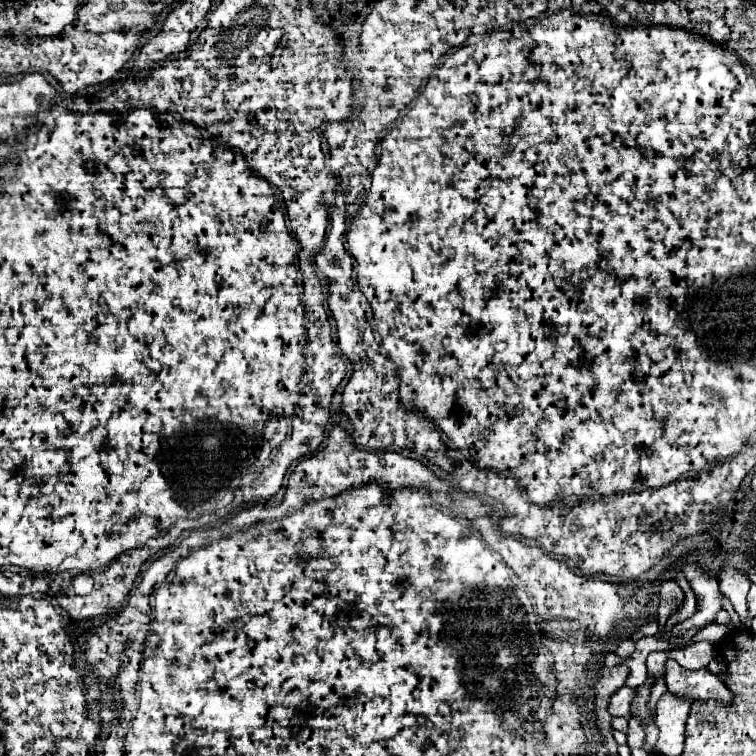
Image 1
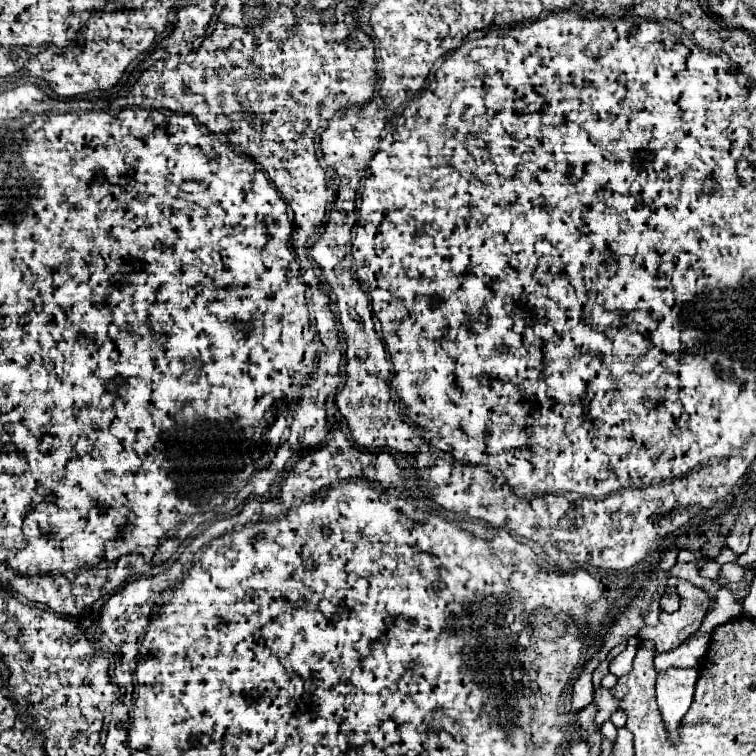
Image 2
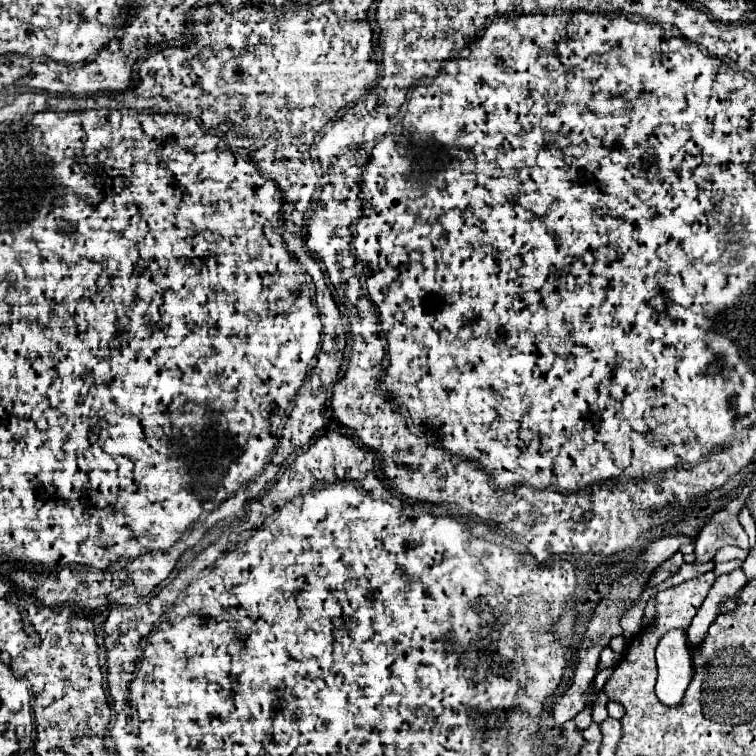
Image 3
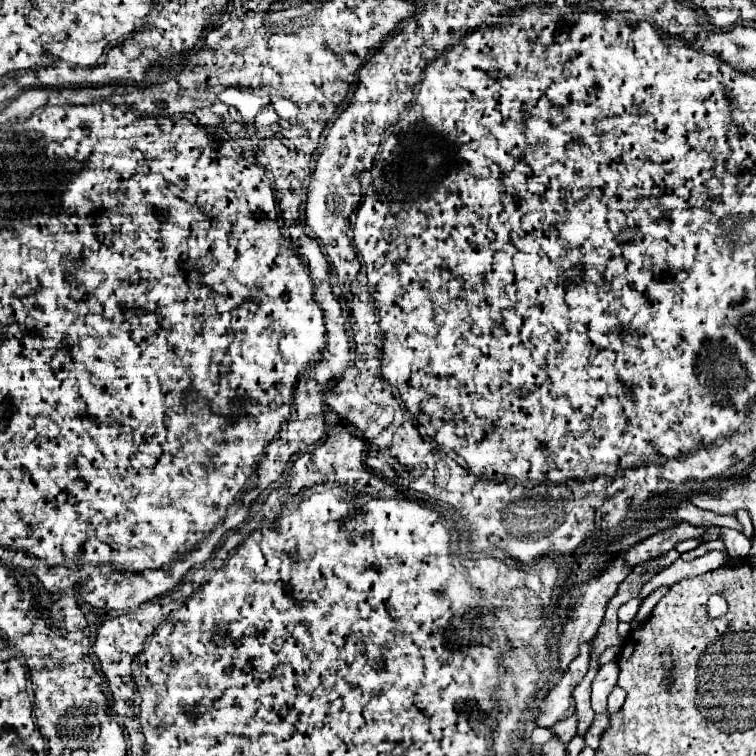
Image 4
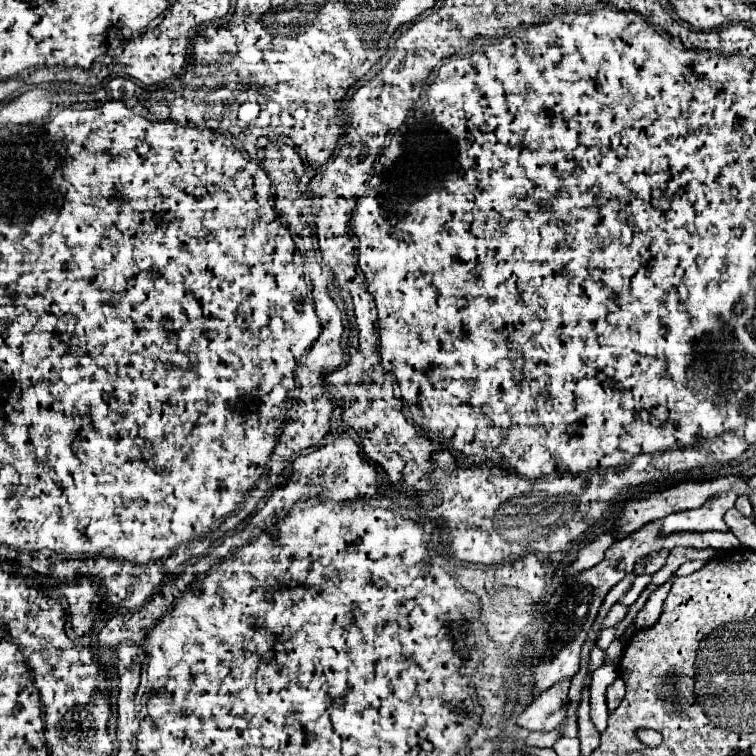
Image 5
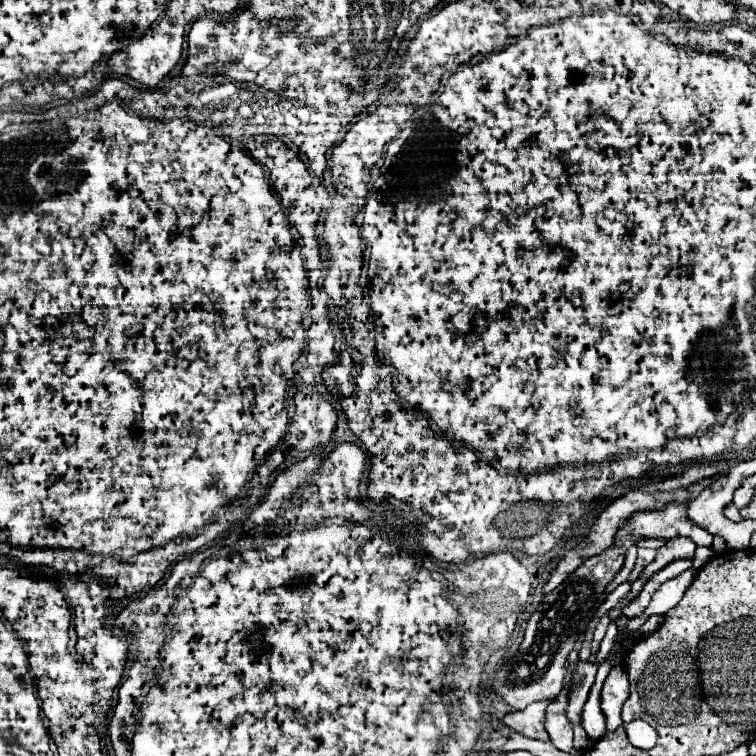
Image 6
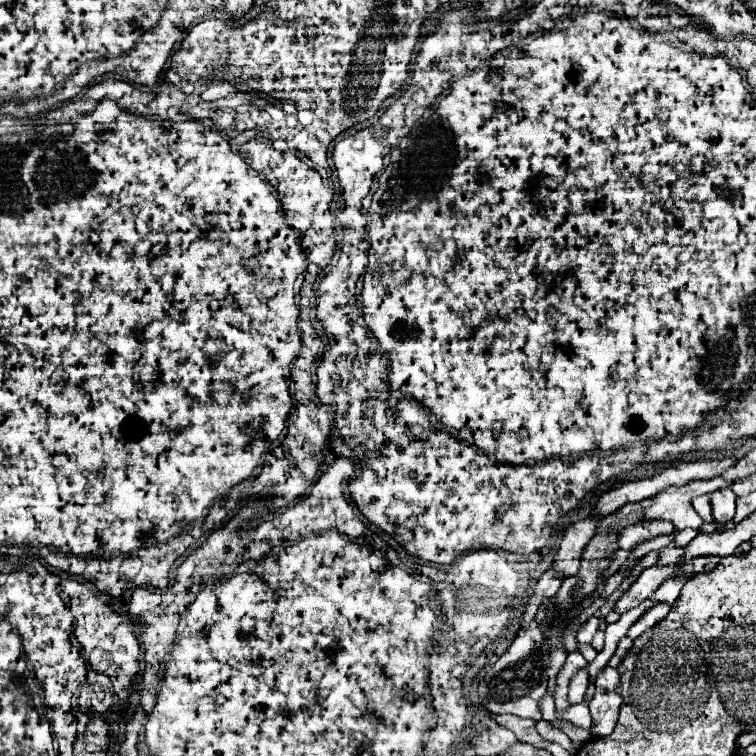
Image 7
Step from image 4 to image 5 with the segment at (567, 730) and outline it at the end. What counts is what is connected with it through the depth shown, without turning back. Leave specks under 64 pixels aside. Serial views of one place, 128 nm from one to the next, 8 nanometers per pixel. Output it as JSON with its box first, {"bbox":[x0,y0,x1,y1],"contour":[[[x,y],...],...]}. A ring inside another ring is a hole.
{"bbox":[524,728,560,748],"contour":[[[560,728],[548,732],[548,734],[532,732],[532,734],[528,734],[528,738],[524,738],[524,744],[526,746],[534,746],[534,748],[550,748],[558,740],[558,734],[560,734]]]}

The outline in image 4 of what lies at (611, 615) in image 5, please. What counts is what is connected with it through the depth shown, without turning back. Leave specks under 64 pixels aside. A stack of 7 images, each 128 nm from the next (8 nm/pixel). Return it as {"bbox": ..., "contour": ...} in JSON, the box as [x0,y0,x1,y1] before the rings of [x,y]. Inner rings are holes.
{"bbox":[618,598,642,622],"contour":[[[632,598],[632,600],[628,600],[628,602],[618,610],[618,620],[620,620],[620,622],[632,622],[634,616],[636,616],[636,612],[638,612],[640,602],[642,602],[640,598]]]}

